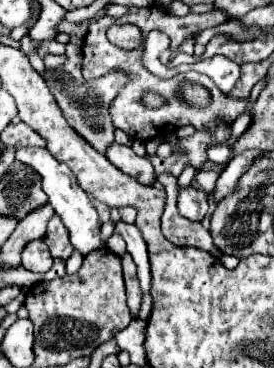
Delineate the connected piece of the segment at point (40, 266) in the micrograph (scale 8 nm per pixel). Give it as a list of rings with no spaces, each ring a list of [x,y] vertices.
[[[35,239],[31,243],[27,243],[27,247],[23,249],[23,267],[33,271],[33,273],[47,273],[53,265],[53,259],[47,251],[45,241]]]

